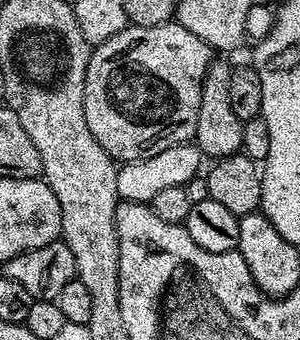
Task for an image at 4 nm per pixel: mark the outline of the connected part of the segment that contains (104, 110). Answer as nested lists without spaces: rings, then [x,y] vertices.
[[[173,20],[152,28],[127,25],[126,29],[121,30],[116,36],[112,36],[112,40],[93,47],[88,72],[84,80],[84,104],[82,107],[84,108],[84,120],[88,120],[88,128],[100,144],[100,148],[104,148],[104,152],[108,152],[115,163],[121,164],[123,162],[135,162],[148,156],[156,156],[156,152],[164,152],[164,148],[172,148],[181,142],[190,142],[196,132],[196,116],[200,112],[202,81],[206,78],[206,70],[210,67],[211,61],[210,46],[204,44],[204,40],[200,40],[200,36],[192,36],[192,32],[188,32],[188,28],[184,28],[179,22]]]

